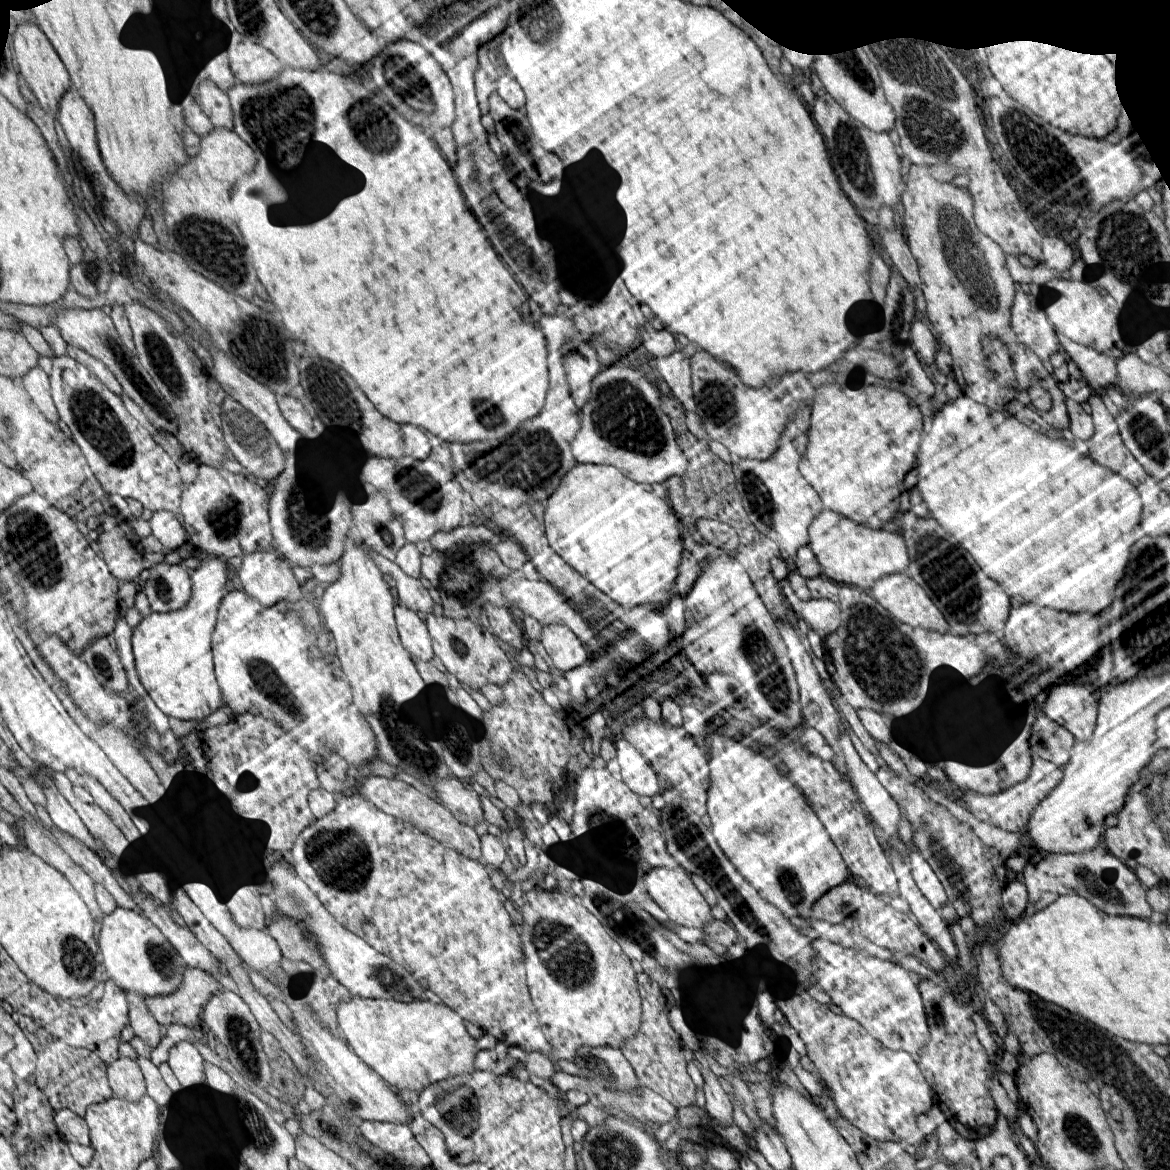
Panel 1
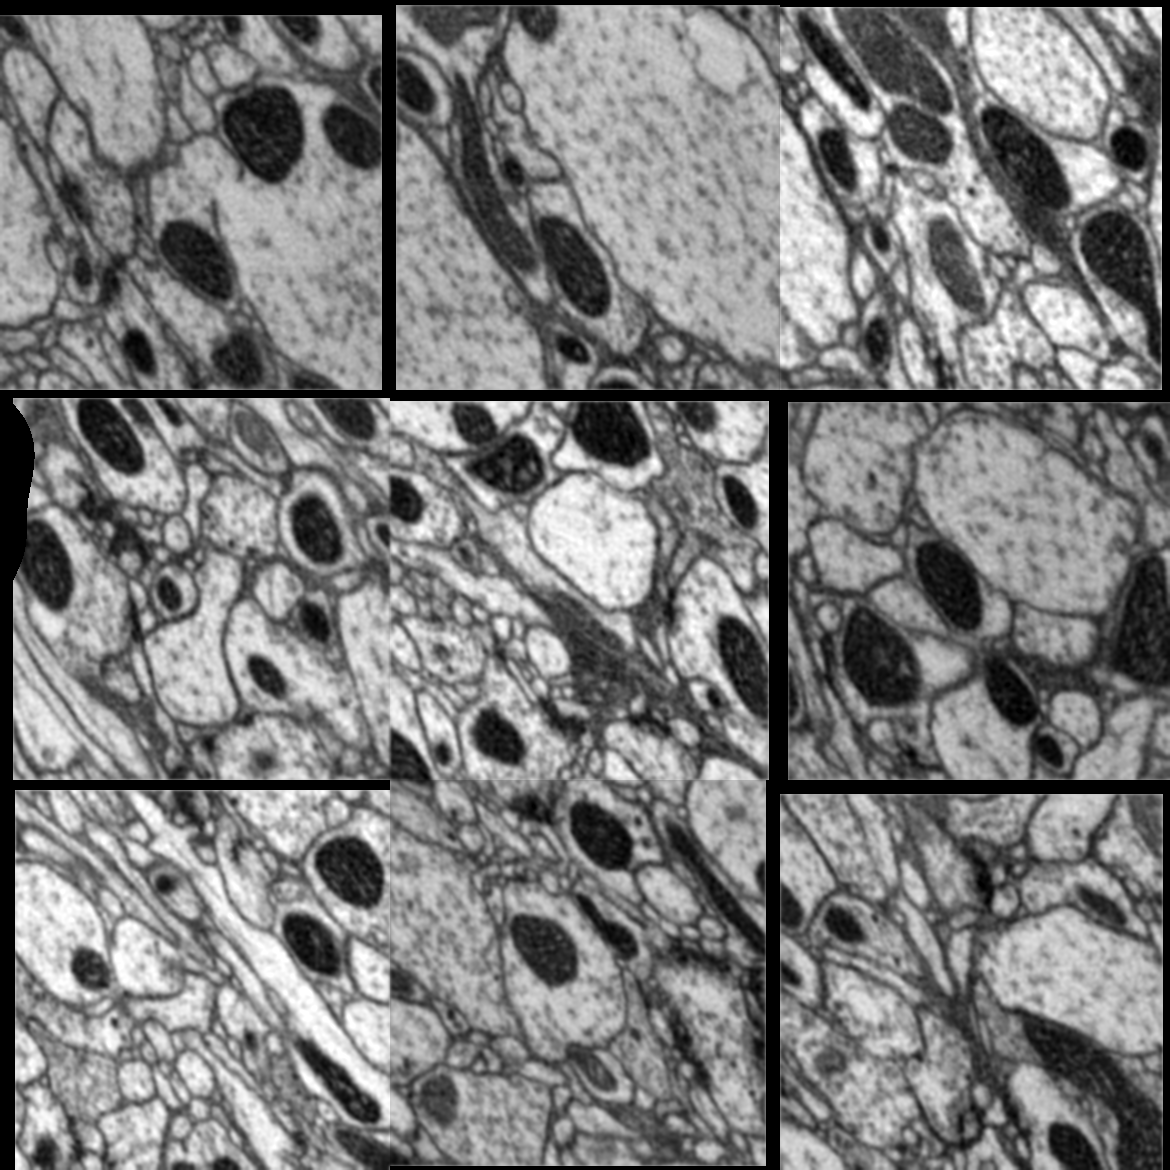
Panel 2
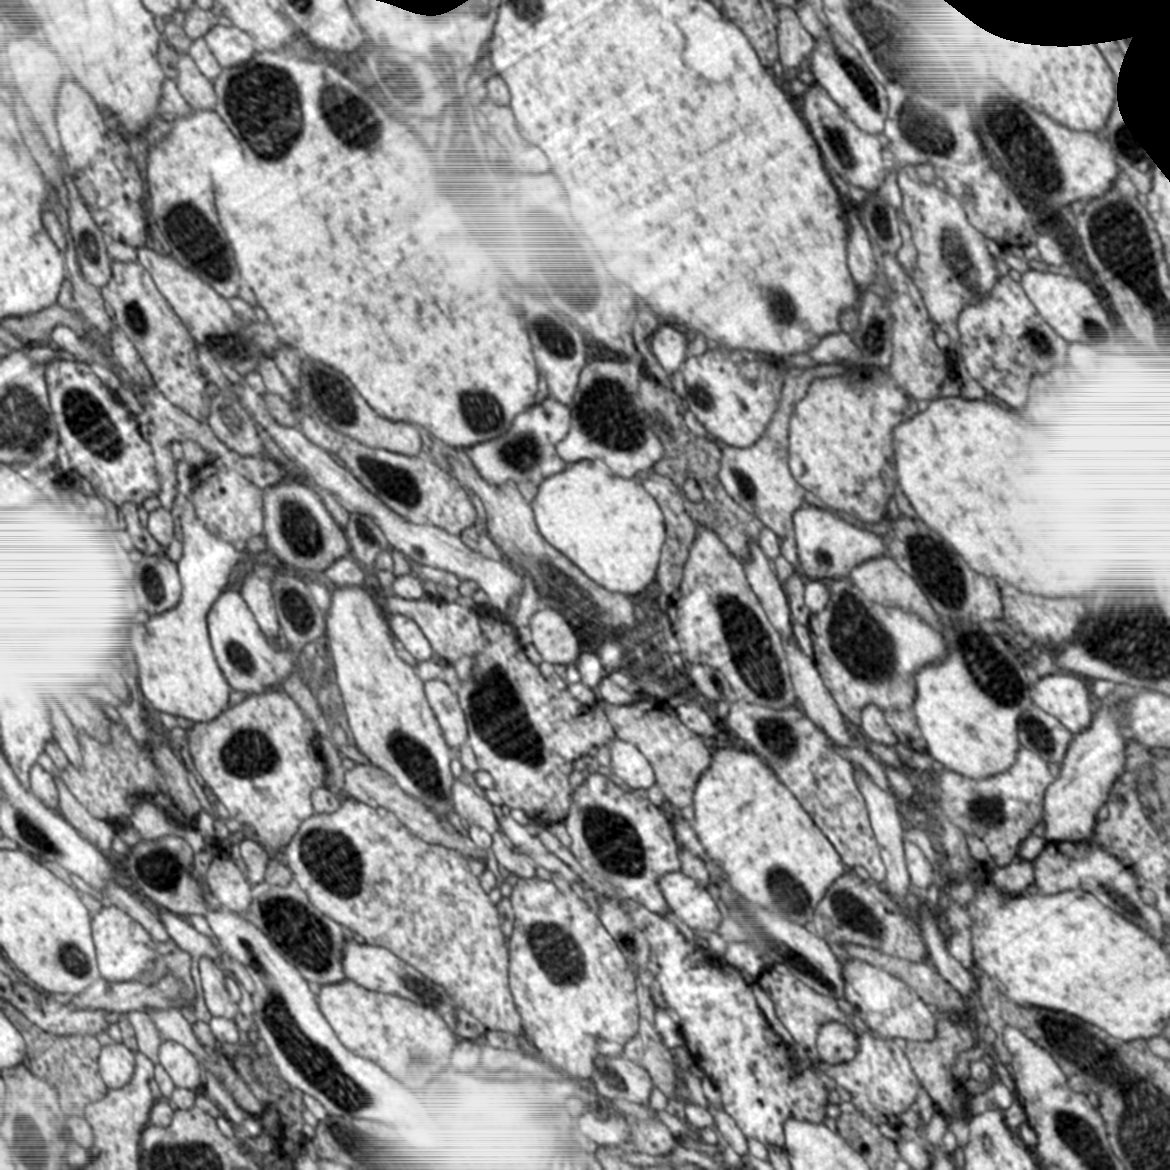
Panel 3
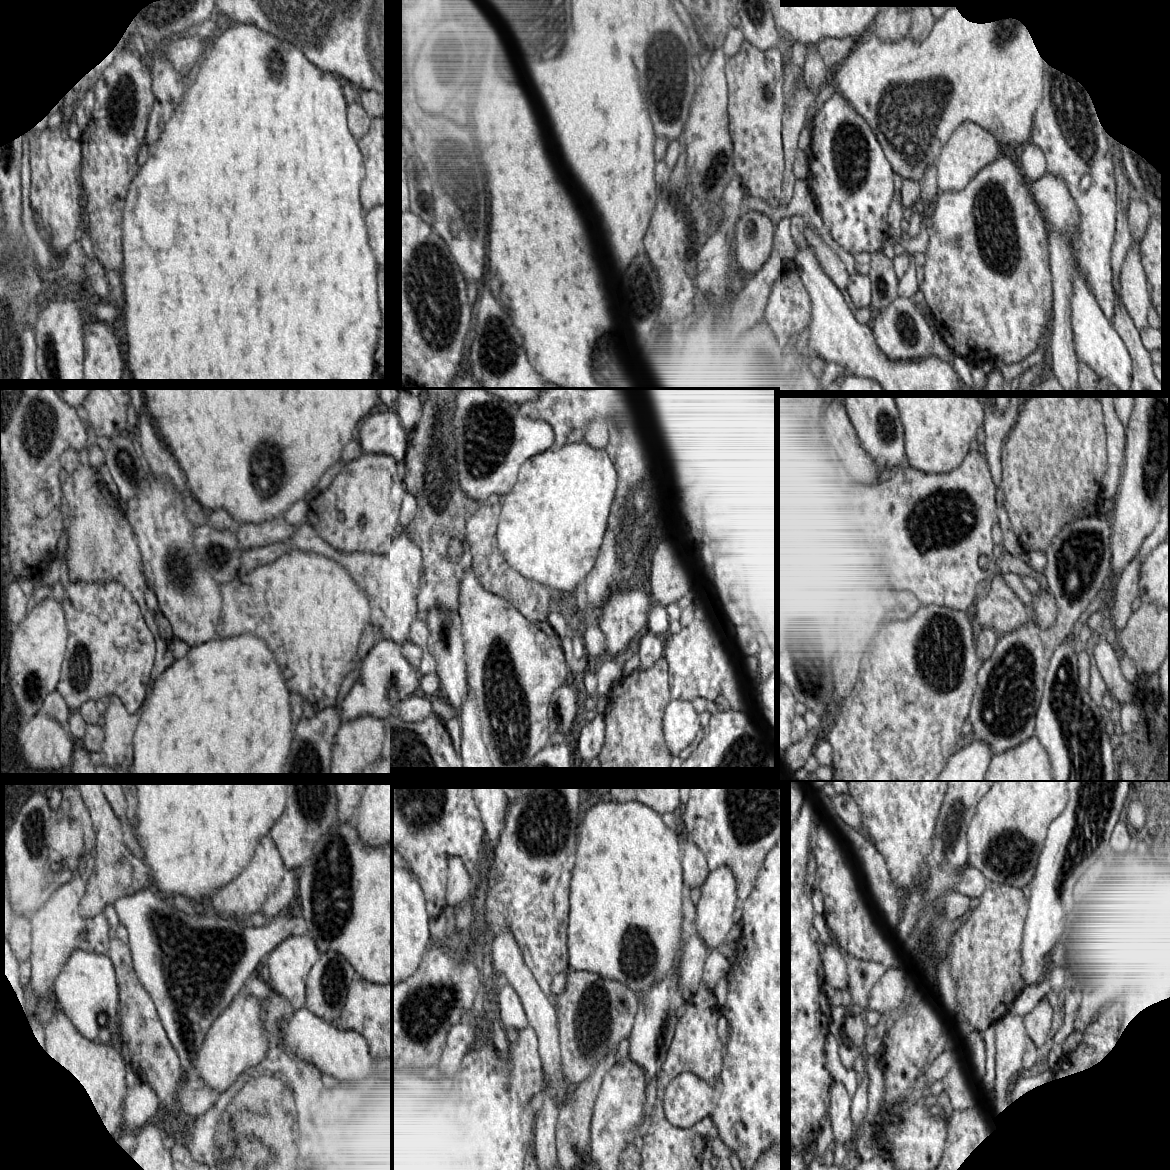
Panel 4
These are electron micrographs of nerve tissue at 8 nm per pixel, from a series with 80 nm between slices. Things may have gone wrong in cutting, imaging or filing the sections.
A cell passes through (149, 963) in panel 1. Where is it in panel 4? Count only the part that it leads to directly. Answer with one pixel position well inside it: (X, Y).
(1161, 581)

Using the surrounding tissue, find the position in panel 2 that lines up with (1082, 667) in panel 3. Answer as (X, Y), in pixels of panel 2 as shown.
(1090, 678)

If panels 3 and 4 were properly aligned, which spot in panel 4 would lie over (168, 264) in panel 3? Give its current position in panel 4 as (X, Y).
(702, 80)

